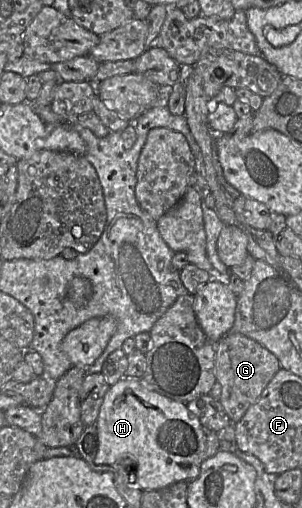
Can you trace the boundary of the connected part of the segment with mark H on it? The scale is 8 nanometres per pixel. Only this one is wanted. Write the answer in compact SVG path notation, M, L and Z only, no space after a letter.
M124 377L110 386L100 407L96 427L99 448L94 465L111 465L114 470L128 467L136 476L136 488L141 491L158 490L180 481L191 481L198 477L206 450L204 427L185 403L177 402L151 390L140 378Z

